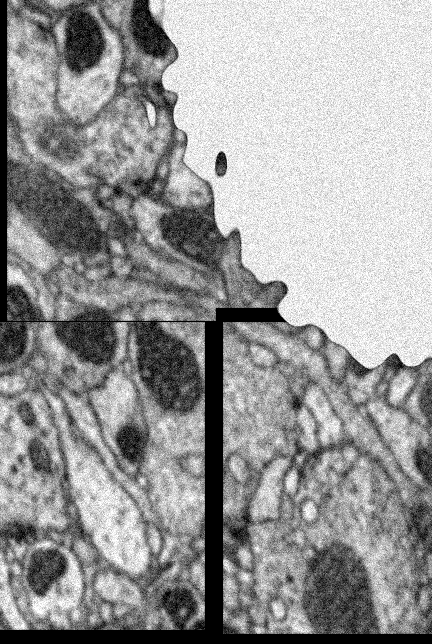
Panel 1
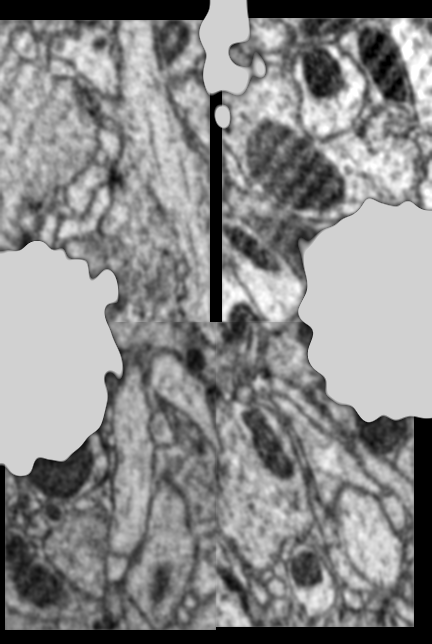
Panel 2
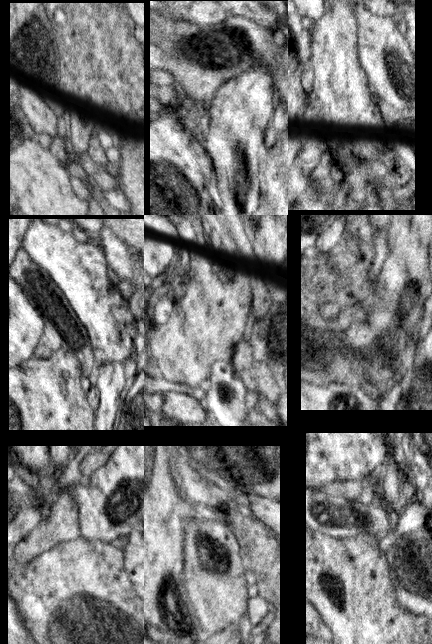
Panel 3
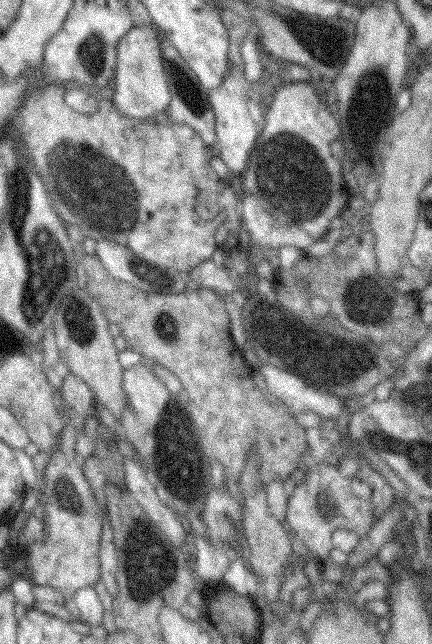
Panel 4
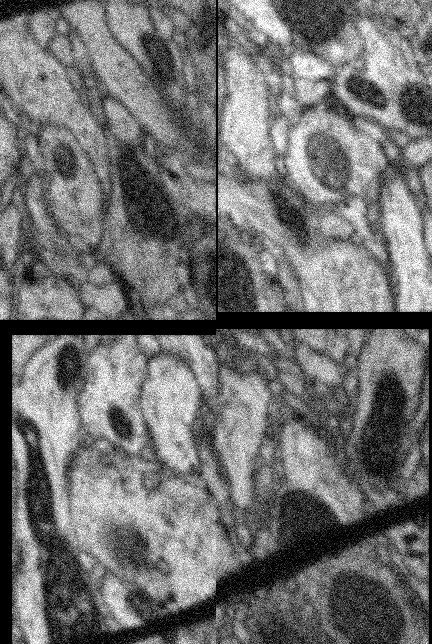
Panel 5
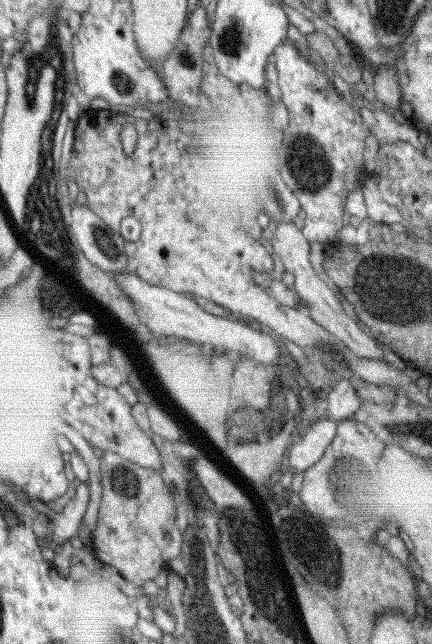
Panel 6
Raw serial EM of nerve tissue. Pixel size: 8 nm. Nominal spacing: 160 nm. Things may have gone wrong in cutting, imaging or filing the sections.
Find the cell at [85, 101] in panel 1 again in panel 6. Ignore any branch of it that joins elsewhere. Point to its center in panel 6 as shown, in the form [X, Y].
[160, 1]

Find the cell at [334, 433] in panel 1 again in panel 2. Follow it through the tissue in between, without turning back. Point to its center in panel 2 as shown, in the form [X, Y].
[88, 48]

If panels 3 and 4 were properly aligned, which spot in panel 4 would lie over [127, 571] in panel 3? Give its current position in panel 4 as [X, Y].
[97, 107]

